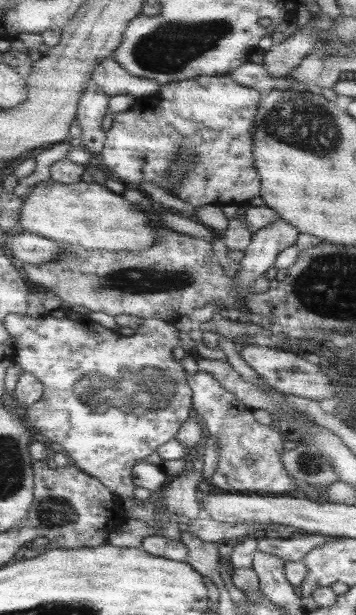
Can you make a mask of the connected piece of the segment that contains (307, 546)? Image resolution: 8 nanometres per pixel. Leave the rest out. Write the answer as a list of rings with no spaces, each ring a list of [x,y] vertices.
[[[263,534],[257,538],[257,550],[271,552],[279,556],[283,562],[297,562],[297,560],[303,560],[307,552],[311,552],[317,546],[323,546],[325,542],[327,538],[323,534],[303,534],[297,538],[291,536],[287,540]]]

